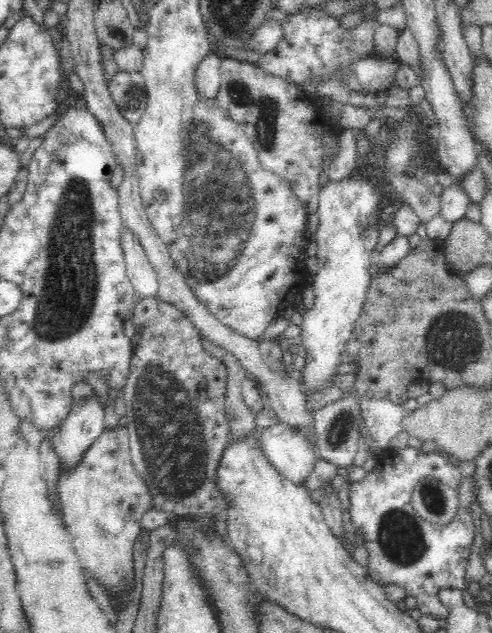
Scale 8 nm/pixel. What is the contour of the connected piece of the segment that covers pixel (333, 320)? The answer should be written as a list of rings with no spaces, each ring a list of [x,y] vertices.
[[[349,175],[340,181],[329,180],[319,189],[318,210],[319,224],[313,233],[313,240],[317,244],[316,253],[318,271],[313,274],[312,286],[316,298],[310,310],[306,310],[301,326],[303,346],[307,351],[305,367],[301,370],[306,385],[303,394],[308,399],[309,392],[318,392],[325,386],[333,385],[336,369],[341,364],[340,356],[346,350],[346,344],[353,338],[354,325],[363,309],[376,257],[375,247],[378,243],[381,227],[381,191],[370,179],[363,177],[353,178]]]

